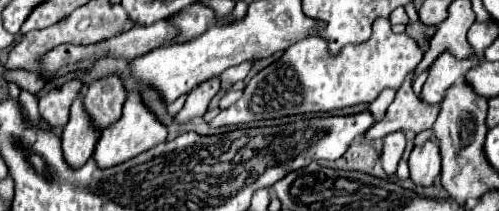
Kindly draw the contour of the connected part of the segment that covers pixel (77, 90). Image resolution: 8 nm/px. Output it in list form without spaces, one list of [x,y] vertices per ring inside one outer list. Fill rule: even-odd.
[[[71,78],[65,84],[49,90],[45,96],[39,98],[41,118],[51,128],[65,126],[73,100],[79,98],[79,96],[85,96],[85,90],[87,90],[87,86],[83,84],[81,78]]]

